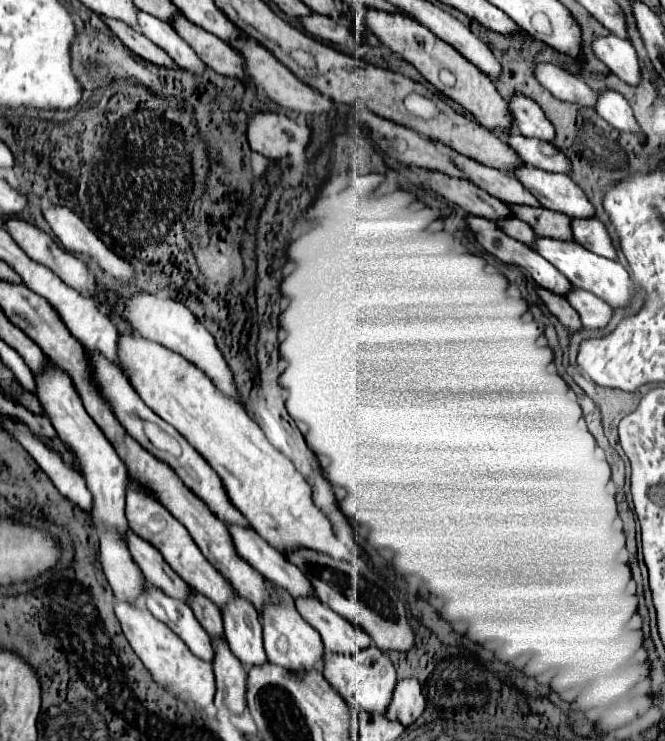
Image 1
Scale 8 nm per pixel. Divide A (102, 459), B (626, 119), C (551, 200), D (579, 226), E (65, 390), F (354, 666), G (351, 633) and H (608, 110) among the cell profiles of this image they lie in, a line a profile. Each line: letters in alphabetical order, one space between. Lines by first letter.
A E
B H
C
D
F
G

